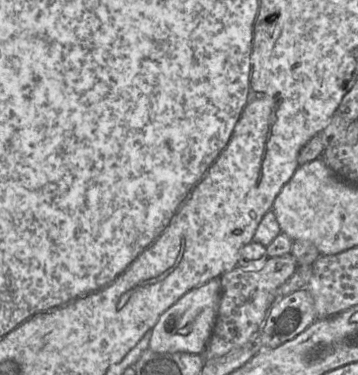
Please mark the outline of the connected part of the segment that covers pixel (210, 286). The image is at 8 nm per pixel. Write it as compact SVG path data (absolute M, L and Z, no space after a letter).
M213 278L184 294L161 314L151 329L148 349L160 354L185 352L203 355L216 321L220 297L219 278Z

